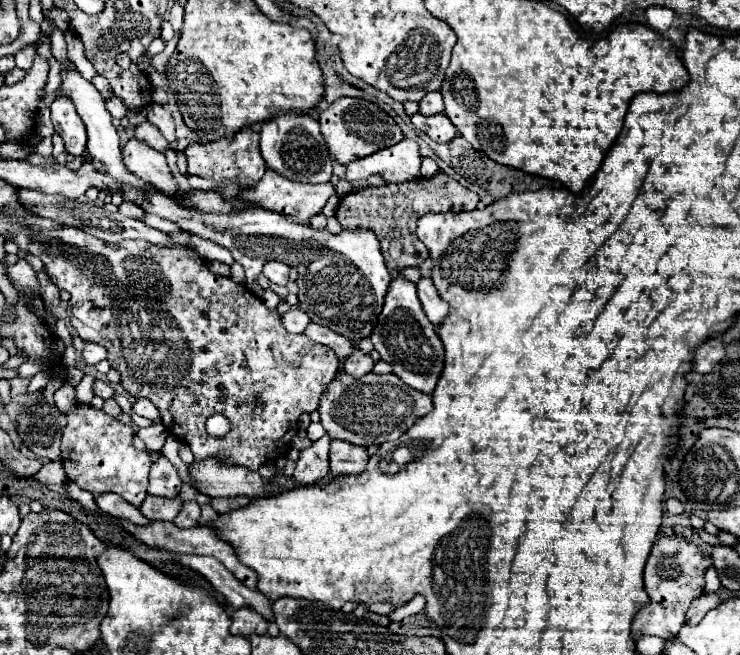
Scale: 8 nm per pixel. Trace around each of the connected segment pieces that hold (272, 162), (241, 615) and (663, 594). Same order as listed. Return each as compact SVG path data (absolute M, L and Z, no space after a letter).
M284 112L276 118L262 124L260 132L260 150L262 158L266 160L266 166L274 172L280 172L280 176L296 182L312 182L322 184L330 182L332 178L332 156L326 148L326 142L320 134L318 120L308 112Z
M240 608L234 612L232 626L230 626L230 632L234 636L250 636L256 630L258 634L266 634L268 630L268 622L260 614L252 612L252 608Z
M662 536L654 542L652 554L644 568L644 588L650 596L650 604L644 606L632 622L632 638L640 636L658 636L674 638L684 626L684 616L690 602L704 592L704 574L712 566L712 558L700 546L694 546L684 536Z

